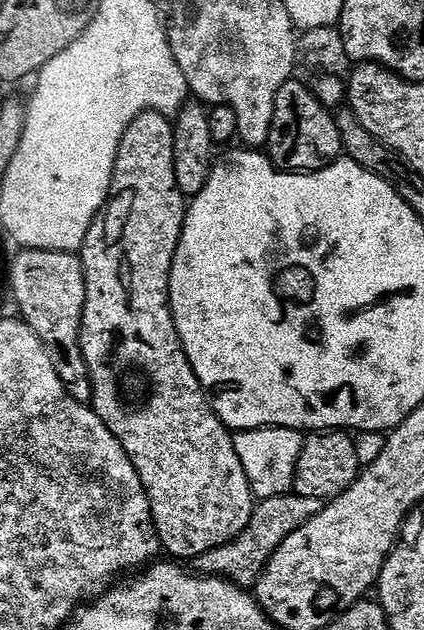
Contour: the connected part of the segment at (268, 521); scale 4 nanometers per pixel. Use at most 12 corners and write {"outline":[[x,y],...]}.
{"outline":[[295,493],[259,500],[234,541],[194,560],[201,575],[255,584],[276,550],[319,514]]}

